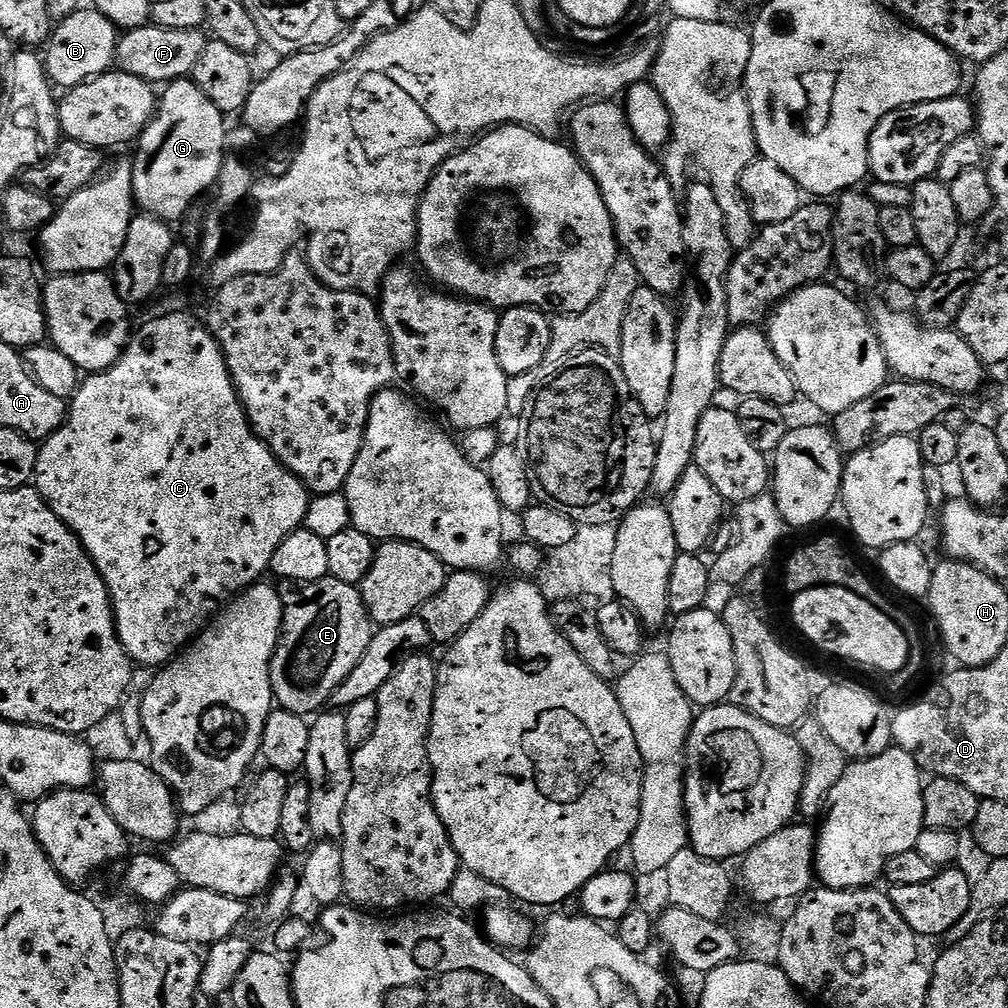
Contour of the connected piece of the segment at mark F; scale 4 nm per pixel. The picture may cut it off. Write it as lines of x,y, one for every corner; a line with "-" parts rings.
149,26
129,28
116,41
115,67
121,72
137,76
153,86
164,86
174,80
191,77
209,37
199,28
194,30
166,30

